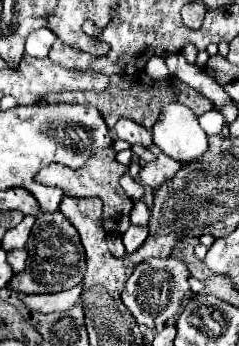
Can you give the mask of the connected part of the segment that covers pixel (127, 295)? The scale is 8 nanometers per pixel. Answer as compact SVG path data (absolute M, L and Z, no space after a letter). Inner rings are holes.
M175 256L147 258L135 268L131 278L127 280L125 290L121 292L121 300L135 316L137 324L161 330L161 326L165 326L165 322L179 312L181 300L189 290L189 282L187 282L189 276L191 276L189 268L181 258L175 258Z

